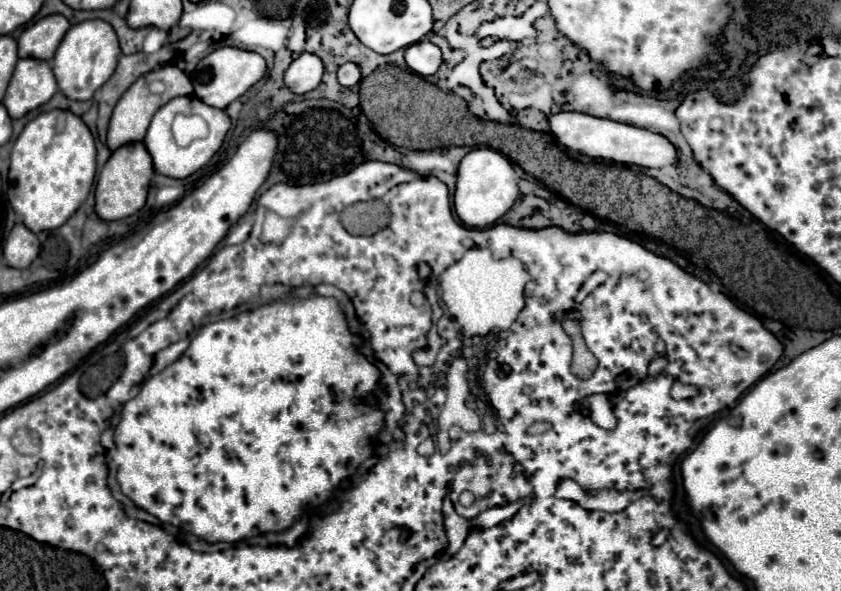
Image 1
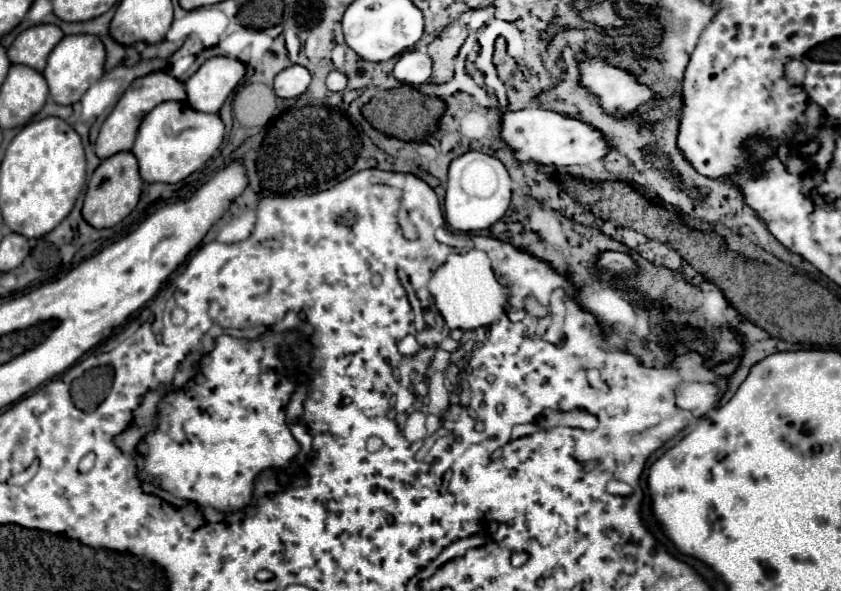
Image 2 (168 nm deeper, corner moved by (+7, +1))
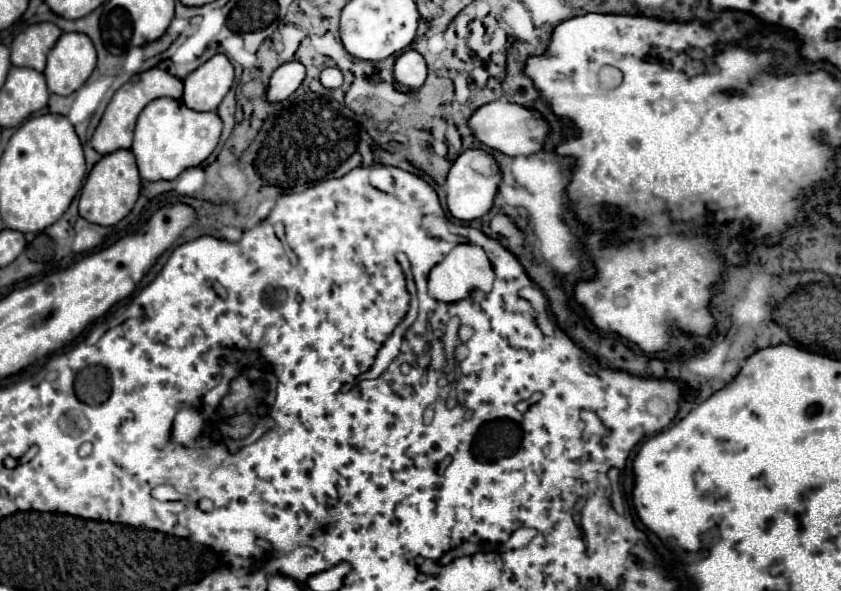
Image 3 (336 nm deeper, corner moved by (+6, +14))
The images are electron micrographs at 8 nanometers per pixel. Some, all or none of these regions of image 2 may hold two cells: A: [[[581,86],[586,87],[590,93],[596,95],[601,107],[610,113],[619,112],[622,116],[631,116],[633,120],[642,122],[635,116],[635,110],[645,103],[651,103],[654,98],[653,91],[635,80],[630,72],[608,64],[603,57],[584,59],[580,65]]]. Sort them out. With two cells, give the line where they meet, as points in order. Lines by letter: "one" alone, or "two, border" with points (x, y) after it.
A: one

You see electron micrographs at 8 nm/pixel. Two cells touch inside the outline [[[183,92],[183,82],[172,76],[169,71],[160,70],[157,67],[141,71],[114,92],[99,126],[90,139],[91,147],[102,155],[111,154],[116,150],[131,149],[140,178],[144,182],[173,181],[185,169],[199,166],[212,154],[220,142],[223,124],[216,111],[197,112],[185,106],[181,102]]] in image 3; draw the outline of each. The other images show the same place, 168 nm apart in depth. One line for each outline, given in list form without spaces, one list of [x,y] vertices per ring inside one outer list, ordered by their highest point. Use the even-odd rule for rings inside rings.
[[[154,67],[146,71],[141,71],[131,77],[128,82],[123,84],[114,92],[113,98],[107,104],[101,122],[97,126],[95,133],[90,139],[90,144],[96,152],[106,155],[116,150],[130,150],[134,140],[134,131],[137,117],[145,106],[156,98],[174,98],[180,100],[184,92],[184,84],[179,78],[172,76],[169,71],[160,70]]]
[[[156,98],[137,117],[131,153],[144,182],[173,181],[191,166],[199,166],[217,147],[223,129],[216,111],[197,112],[174,98]]]

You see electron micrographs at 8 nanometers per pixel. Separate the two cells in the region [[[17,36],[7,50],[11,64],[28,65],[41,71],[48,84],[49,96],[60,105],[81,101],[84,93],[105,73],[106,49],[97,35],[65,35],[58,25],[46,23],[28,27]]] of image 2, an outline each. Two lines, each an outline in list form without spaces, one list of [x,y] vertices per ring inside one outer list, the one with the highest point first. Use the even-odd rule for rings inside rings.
[[[46,23],[28,27],[17,36],[7,50],[11,64],[28,65],[43,72],[48,56],[65,37],[65,33],[58,25]]]
[[[86,33],[65,35],[52,49],[42,72],[48,84],[49,96],[60,105],[72,105],[81,101],[81,97],[90,86],[104,75],[106,56],[103,42],[97,35]]]

